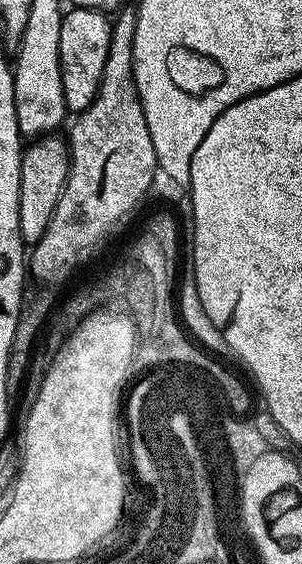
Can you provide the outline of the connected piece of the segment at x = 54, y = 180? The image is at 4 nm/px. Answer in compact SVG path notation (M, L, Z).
M49 134L33 139L32 144L23 149L20 158L20 197L18 198L18 226L20 227L20 236L24 239L25 245L35 246L46 234L46 226L50 226L52 221L52 211L62 194L64 184L68 180L68 146L63 139L59 140L59 135Z

